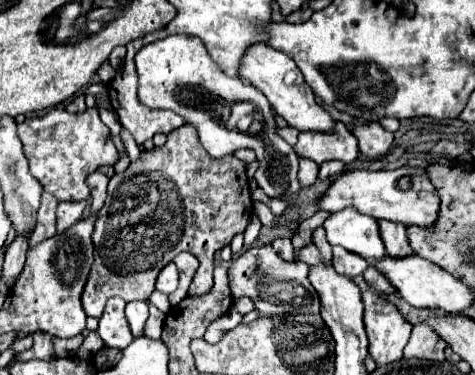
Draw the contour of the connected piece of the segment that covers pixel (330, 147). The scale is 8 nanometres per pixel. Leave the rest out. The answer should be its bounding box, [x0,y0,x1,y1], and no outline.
[294,122,358,164]

